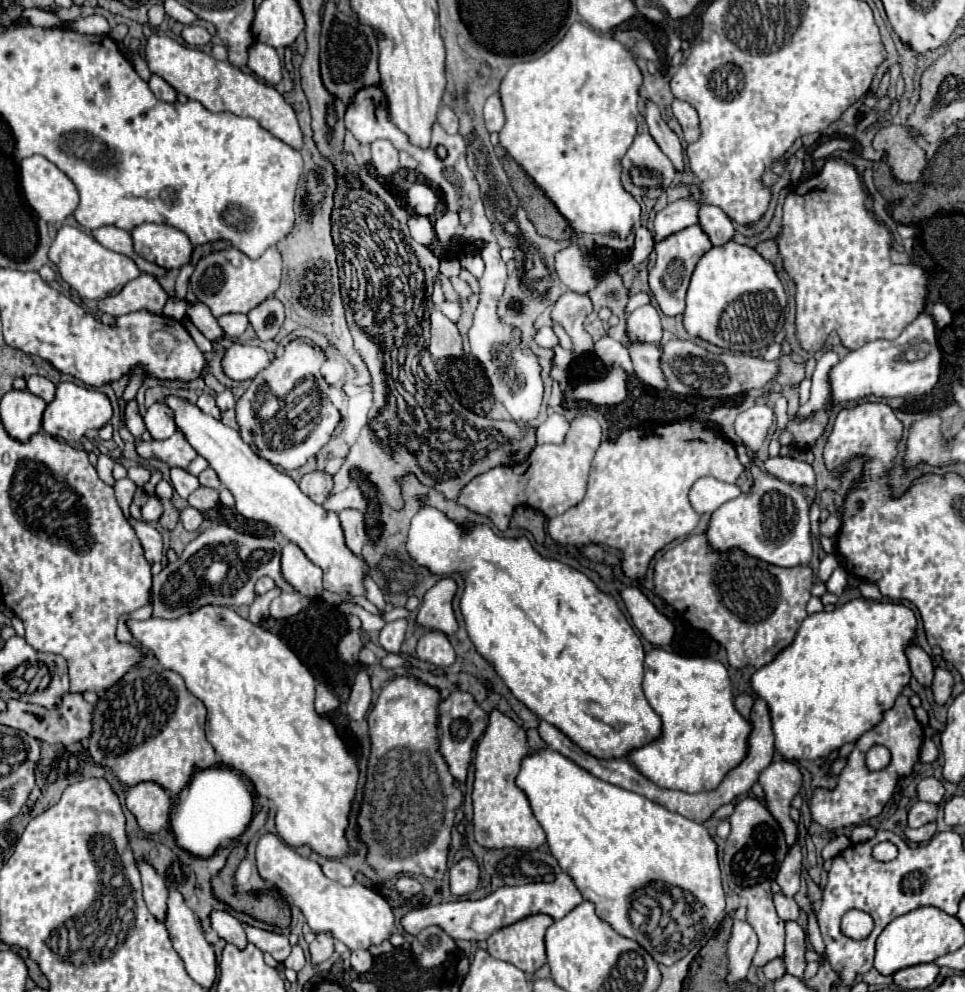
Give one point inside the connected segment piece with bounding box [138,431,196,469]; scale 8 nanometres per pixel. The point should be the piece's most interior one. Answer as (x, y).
(175, 452)

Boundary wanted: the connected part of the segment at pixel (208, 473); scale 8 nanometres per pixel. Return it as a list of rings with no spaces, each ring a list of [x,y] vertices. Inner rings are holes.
[[[204,469],[200,475],[200,485],[202,487],[210,487],[210,489],[218,489],[220,487],[220,481],[218,481],[218,475],[212,471],[212,469]]]

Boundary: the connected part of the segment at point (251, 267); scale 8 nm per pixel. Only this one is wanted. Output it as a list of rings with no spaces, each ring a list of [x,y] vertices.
[[[230,247],[218,253],[204,255],[190,275],[190,287],[194,295],[210,307],[214,317],[222,317],[226,313],[248,313],[278,291],[280,279],[282,257],[276,247],[270,247],[260,259],[250,259],[236,247]]]

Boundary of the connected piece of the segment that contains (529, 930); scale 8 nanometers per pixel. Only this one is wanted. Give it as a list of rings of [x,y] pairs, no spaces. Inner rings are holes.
[[[532,915],[498,929],[488,937],[488,953],[532,975],[546,963],[544,933],[552,923],[548,915]]]

